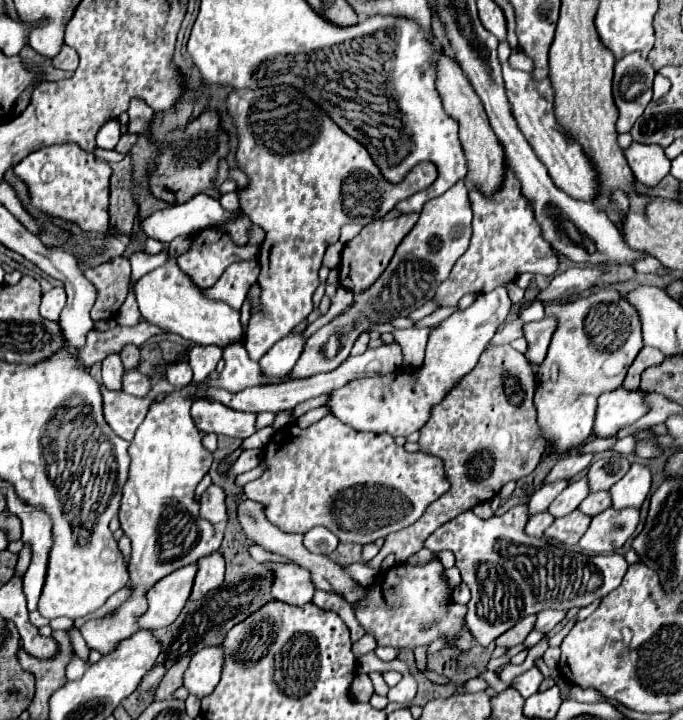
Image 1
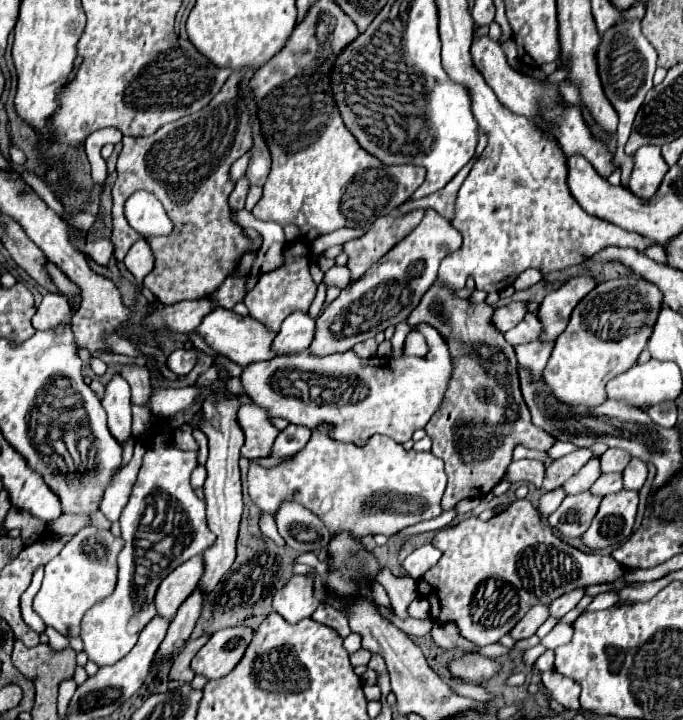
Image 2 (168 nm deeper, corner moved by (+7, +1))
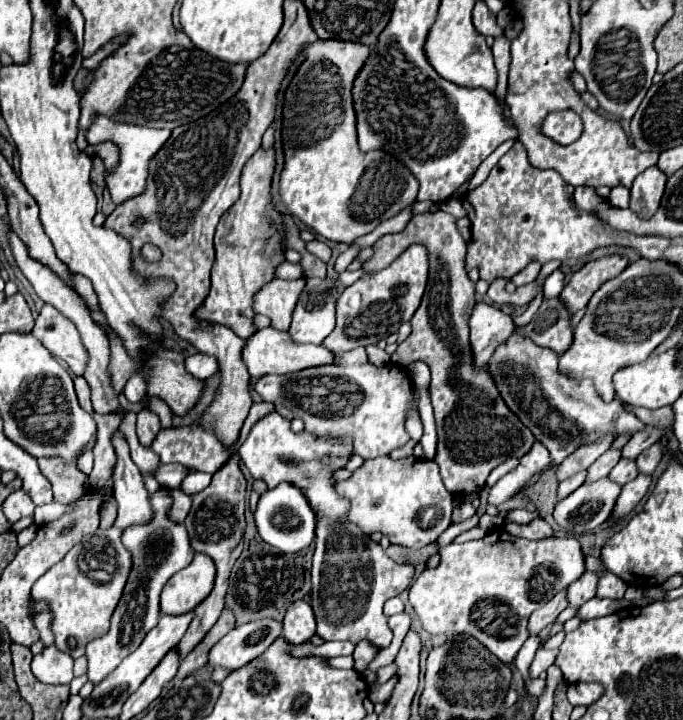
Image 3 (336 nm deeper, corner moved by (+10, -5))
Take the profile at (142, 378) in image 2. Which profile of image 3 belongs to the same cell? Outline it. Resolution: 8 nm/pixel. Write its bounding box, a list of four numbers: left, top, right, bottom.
[137,409,161,447]

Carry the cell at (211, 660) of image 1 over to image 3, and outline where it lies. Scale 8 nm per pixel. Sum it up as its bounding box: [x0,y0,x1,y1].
[207,619,281,669]

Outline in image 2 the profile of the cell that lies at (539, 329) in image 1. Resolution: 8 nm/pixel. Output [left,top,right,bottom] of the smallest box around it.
[538,275,596,341]

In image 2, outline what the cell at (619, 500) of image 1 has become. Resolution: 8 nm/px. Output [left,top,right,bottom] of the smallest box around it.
[624,459,648,491]

